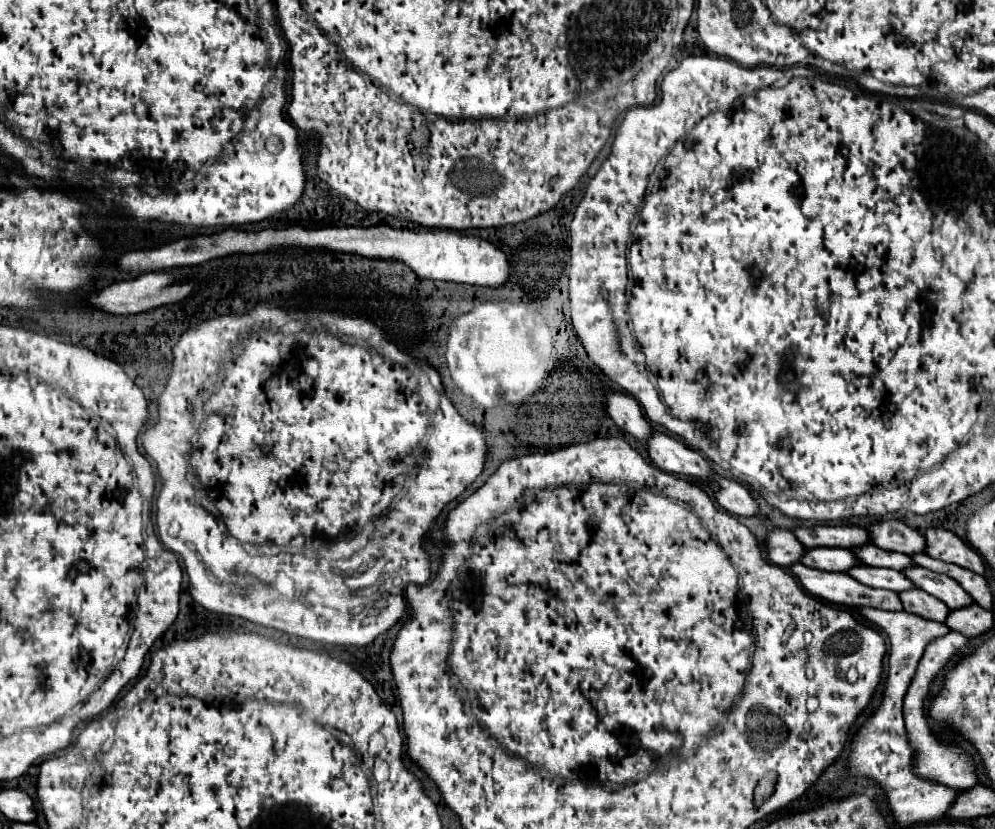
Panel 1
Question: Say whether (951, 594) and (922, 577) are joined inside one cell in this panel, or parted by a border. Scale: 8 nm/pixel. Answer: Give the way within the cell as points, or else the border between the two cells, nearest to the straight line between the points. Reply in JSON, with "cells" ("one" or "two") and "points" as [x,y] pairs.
{"cells":"one","points":[[940,589]]}

